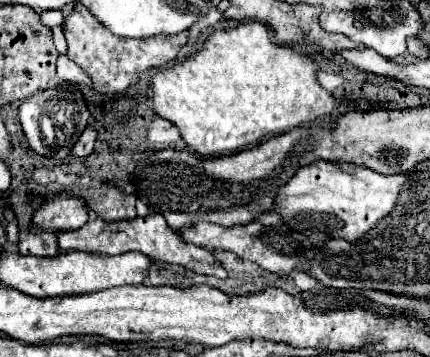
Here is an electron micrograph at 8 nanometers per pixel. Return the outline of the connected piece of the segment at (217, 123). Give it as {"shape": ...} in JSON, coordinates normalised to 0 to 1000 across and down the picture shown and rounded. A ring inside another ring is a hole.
{"shape":[[[577,59],[540,81],[502,81],[451,160],[367,199],[353,216],[353,255],[358,311],[405,345],[437,412],[470,440],[516,434],[553,423],[572,406],[595,406],[623,378],[656,378],[684,356],[721,350],[749,328],[767,328],[781,305],[781,277],[740,227],[740,182],[730,165],[637,120],[623,98],[623,81],[600,59]]]}

